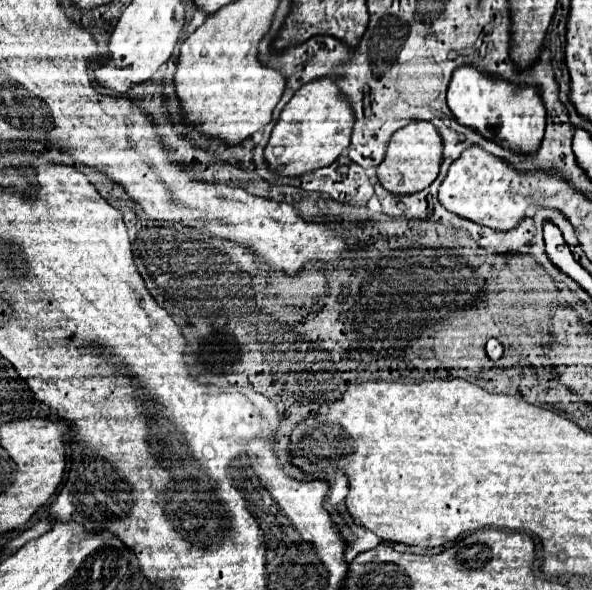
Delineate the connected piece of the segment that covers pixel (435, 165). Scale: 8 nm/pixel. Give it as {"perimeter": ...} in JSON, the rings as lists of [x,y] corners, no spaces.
{"perimeter":[[[411,121],[407,127],[393,133],[385,159],[377,167],[379,183],[391,193],[417,193],[429,187],[437,175],[443,161],[443,141],[439,129],[427,121]]]}

